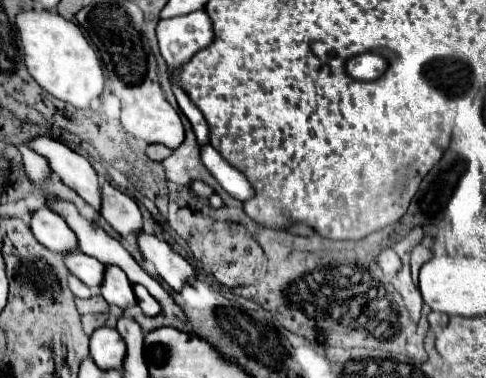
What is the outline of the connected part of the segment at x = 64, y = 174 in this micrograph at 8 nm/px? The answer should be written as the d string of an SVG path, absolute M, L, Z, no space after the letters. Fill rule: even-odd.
M47 135L29 139L27 147L47 159L49 169L55 177L59 177L67 187L81 195L91 207L99 209L99 177L83 155Z

